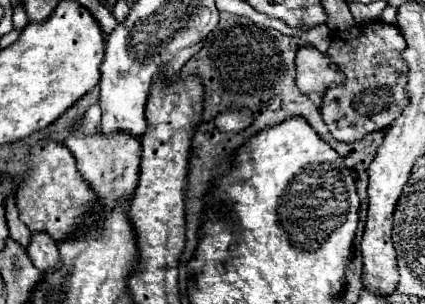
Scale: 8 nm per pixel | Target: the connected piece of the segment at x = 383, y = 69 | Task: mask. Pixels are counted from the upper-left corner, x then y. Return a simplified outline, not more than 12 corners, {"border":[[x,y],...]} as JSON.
{"border":[[376,21],[332,37],[346,75],[322,101],[338,141],[404,111],[406,41]]}

